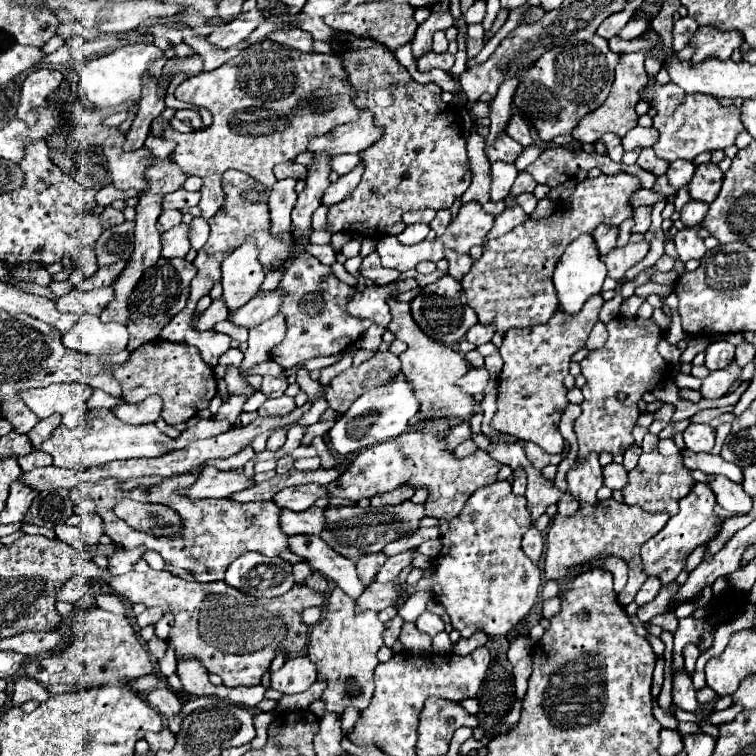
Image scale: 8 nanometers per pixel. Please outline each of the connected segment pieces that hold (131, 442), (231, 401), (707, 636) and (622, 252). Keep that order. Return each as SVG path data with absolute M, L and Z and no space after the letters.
M94 409L88 411L84 423L76 429L68 429L60 425L54 435L40 445L42 451L54 457L56 467L66 467L74 471L86 471L94 465L104 465L114 459L130 459L130 457L162 457L174 447L176 439L164 435L156 423L128 425L122 423L110 409Z
M230 395L228 401L222 403L216 419L226 419L226 421L230 421L230 423L236 423L238 415L242 413L244 401L246 401L246 397L242 397L242 395Z
M690 617L679 620L678 629L673 633L674 646L672 656L673 670L684 667L683 649L688 644L698 645L700 651L706 651L712 645L712 627L710 621L716 621L714 617L708 617L704 621L696 621Z
M642 241L642 243L628 243L624 247L614 247L610 253L602 255L602 261L608 267L608 277L620 281L632 265L636 265L646 257L648 249L650 249L648 241Z

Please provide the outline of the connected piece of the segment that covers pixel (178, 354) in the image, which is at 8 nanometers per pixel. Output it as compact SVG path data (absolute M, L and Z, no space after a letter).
M162 339L140 345L136 351L130 353L126 363L112 369L112 375L120 381L126 403L142 401L148 395L160 395L164 399L162 419L166 423L188 421L198 411L206 409L216 395L214 371L208 363L204 363L198 349L192 345L180 345Z

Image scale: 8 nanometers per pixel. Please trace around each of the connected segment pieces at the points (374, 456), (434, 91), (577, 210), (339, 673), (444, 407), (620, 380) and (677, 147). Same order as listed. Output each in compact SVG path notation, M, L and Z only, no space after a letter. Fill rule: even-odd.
M424 419L424 423L420 427L414 427L410 431L406 431L402 437L396 437L392 441L386 443L378 443L378 445L370 445L366 451L360 451L358 457L354 459L354 463L338 477L338 481L332 481L326 486L315 483L301 484L300 487L286 487L282 491L278 491L274 495L274 503L278 507L290 509L290 511L302 512L314 505L314 503L323 497L346 497L350 501L358 501L362 497L372 497L376 493L386 493L392 491L394 487L398 487L400 483L412 483L414 487L426 487L428 489L428 501L426 501L426 515L436 517L436 519L452 519L456 513L460 513L460 509L464 507L468 495L472 495L472 491L476 491L476 487L482 487L484 483L494 483L496 481L496 473L500 463L496 463L486 451L476 451L476 455L468 457L468 459L452 459L452 453L446 451L446 443L444 443L444 435L448 433L450 423L448 419Z
M340 33L334 41L334 49L350 51L344 53L342 59L348 77L358 91L354 103L358 109L374 113L374 125L380 127L384 135L360 153L364 163L360 185L348 195L348 199L328 209L330 231L378 241L386 235L400 235L404 231L406 225L402 215L406 211L426 207L450 209L472 181L460 109L442 103L440 87L436 83L416 83L390 49L372 39ZM378 89L388 89L394 95L394 103L380 107L374 101Z
M628 173L588 177L576 185L572 197L560 203L550 217L528 219L510 233L486 241L482 257L476 259L472 269L462 277L462 289L478 315L478 323L494 325L500 335L506 335L510 329L548 323L558 309L552 273L564 249L576 237L592 233L602 223L618 227L622 221L634 217L630 197L638 189L640 179Z
M332 589L330 591L330 595L328 595L328 599L326 599L326 615L312 627L312 631L310 631L310 641L308 641L308 657L316 663L316 667L318 667L318 679L326 679L326 689L324 689L324 693L322 693L322 699L326 701L326 709L328 711L336 711L336 713L340 713L342 715L342 711L346 709L346 707L356 707L358 711L362 711L362 707L368 707L368 703L370 703L370 697L372 697L372 691L374 691L374 679L372 679L372 675L374 675L374 669L376 669L376 665L378 665L378 659L376 659L376 651L384 645L384 641L382 641L382 637L384 637L384 631L386 631L386 625L378 619L378 611L360 611L360 613L356 613L356 601L354 599L350 599L342 589Z
M388 299L388 305L390 305L390 313L392 313L388 331L392 331L396 335L396 339L400 339L408 345L408 349L400 355L402 373L416 387L416 397L422 403L420 415L430 417L432 413L450 413L452 419L458 419L462 423L470 421L470 417L474 415L474 411L478 407L478 401L472 395L464 393L462 387L456 385L456 381L466 375L468 361L458 351L450 349L448 345L428 339L420 331L420 327L416 327L416 323L410 315L410 303L398 303L396 299Z
M614 317L606 323L606 329L608 339L604 347L590 351L590 355L580 361L586 385L582 387L582 415L574 421L574 431L580 445L578 463L584 463L590 453L624 453L634 443L632 429L640 415L638 401L646 391L652 391L670 375L668 363L656 349L664 333L654 319ZM620 391L628 395L624 401L618 399Z
M650 77L648 85L644 89L640 89L640 99L650 103L650 106L657 111L653 117L653 127L660 133L660 139L654 143L654 151L660 159L666 159L666 161L676 161L676 159L694 161L694 157L704 151L726 149L726 147L734 145L736 137L744 131L744 125L740 121L740 109L736 105L728 105L728 107L720 105L720 101L714 95L704 95L704 93L690 93L688 95L680 87L676 87L674 83L660 85L660 83L656 83L654 77Z

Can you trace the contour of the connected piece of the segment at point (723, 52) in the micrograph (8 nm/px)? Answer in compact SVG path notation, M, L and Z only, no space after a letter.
M700 25L688 43L694 49L690 63L696 65L696 63L702 63L708 59L728 61L732 51L740 49L742 43L744 43L744 37L736 29L722 31L714 25Z

